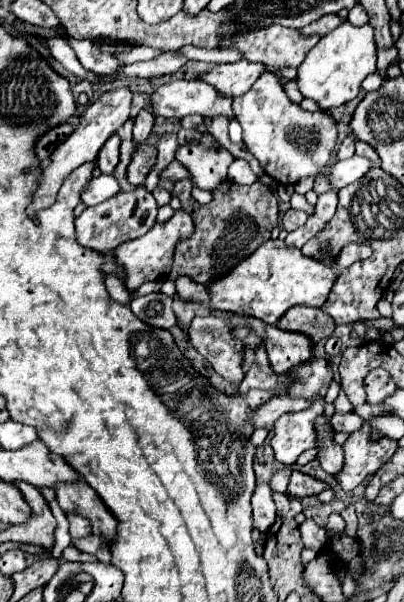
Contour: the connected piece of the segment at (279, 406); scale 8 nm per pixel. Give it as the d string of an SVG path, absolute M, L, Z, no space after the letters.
M283 395L283 397L275 397L269 403L263 403L257 409L253 409L249 413L249 419L251 419L255 429L265 427L267 431L273 431L275 421L283 413L287 413L287 411L301 411L305 407L309 407L309 403L305 403L305 399L289 399L289 397Z

